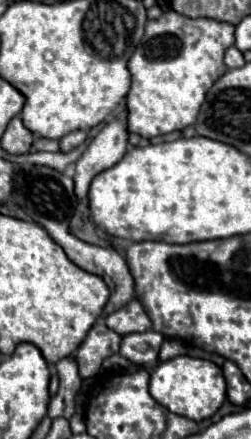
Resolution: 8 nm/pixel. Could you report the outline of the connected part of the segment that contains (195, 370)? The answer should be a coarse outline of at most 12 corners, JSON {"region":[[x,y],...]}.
{"region":[[177,356],[153,368],[149,392],[201,422],[225,402],[209,360]]}

